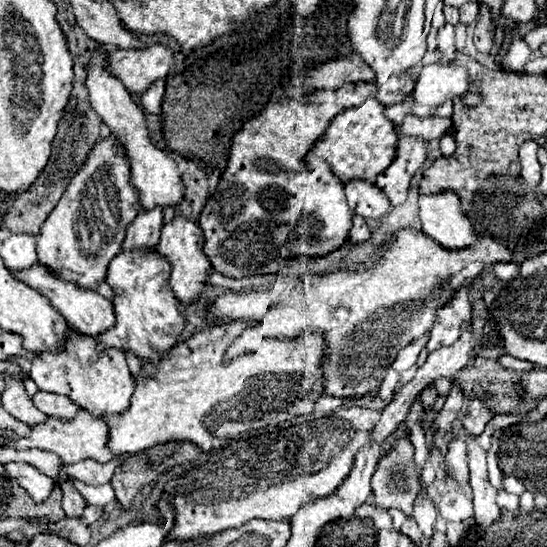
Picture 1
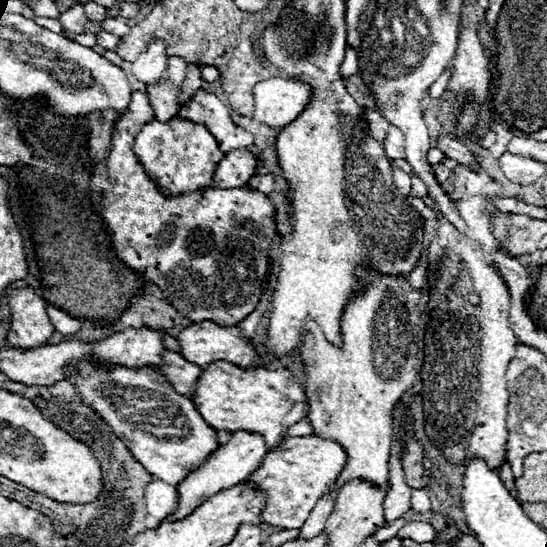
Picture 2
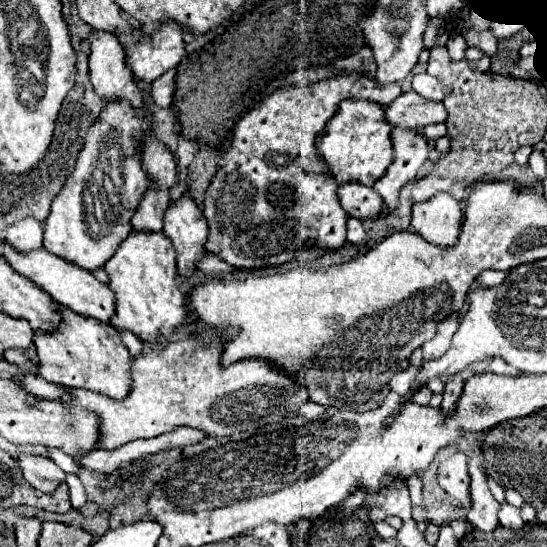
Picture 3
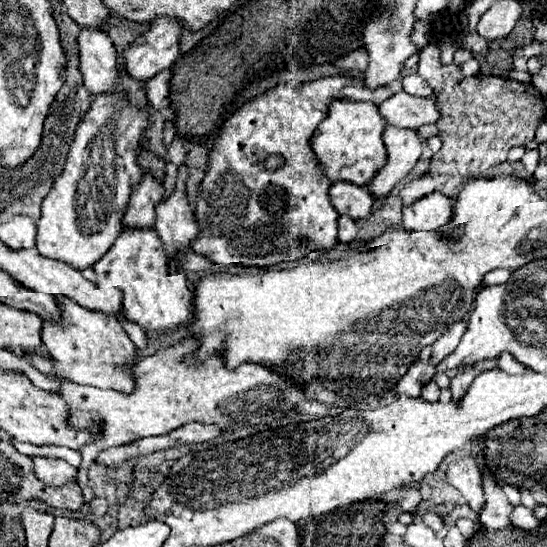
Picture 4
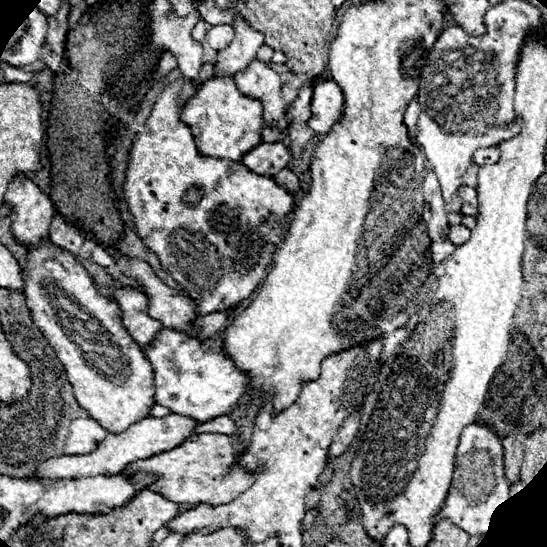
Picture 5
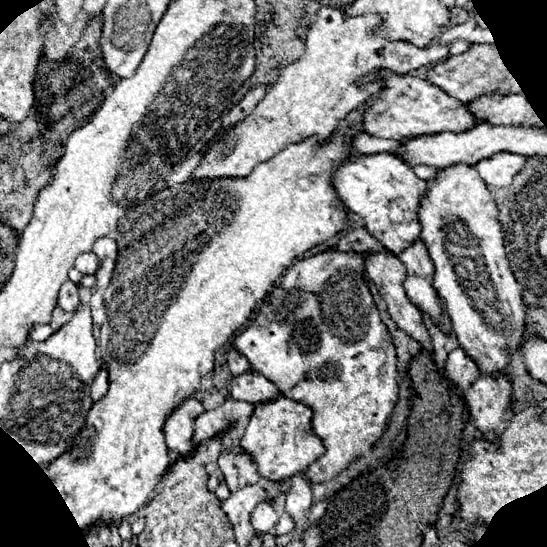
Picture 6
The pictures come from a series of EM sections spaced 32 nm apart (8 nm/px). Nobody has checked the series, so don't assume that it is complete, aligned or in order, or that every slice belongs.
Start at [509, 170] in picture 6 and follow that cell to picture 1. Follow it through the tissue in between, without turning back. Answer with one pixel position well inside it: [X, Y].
[19, 251]

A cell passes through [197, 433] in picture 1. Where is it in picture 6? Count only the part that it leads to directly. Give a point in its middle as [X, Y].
[336, 74]

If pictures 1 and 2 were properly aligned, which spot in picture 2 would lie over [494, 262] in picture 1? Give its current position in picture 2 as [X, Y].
[339, 67]

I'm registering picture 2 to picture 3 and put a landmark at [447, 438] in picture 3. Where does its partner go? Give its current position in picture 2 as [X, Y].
[485, 162]

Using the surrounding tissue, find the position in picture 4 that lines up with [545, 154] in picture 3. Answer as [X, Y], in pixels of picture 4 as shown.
[536, 156]

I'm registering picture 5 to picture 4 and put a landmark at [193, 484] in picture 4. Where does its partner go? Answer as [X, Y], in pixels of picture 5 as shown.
[382, 477]

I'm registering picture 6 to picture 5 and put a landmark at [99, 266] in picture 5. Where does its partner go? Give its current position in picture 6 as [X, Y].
[440, 327]

